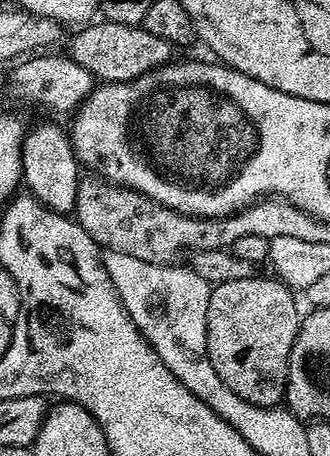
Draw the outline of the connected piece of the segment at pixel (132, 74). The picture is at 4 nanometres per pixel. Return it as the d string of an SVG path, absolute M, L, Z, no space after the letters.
M109 20L86 24L73 39L71 57L77 64L88 69L101 81L108 83L122 83L137 79L147 71L172 60L173 48L161 37L149 33L144 27L119 25Z

